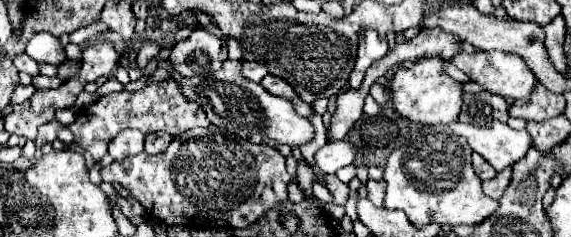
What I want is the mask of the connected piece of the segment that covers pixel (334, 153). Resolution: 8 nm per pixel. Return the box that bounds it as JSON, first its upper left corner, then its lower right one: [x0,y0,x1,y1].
[314,142,354,174]

